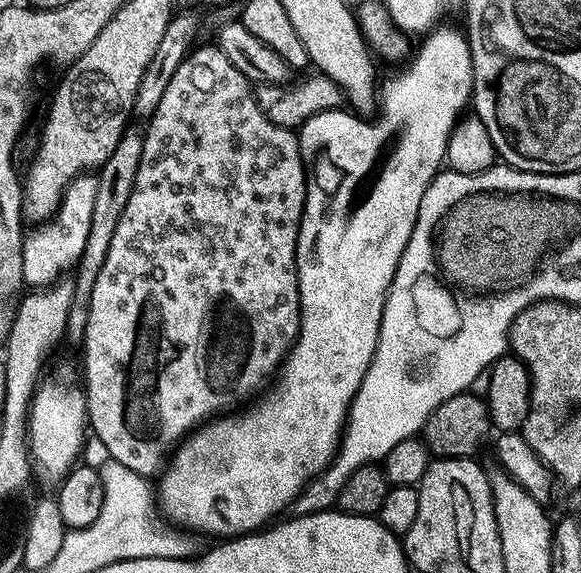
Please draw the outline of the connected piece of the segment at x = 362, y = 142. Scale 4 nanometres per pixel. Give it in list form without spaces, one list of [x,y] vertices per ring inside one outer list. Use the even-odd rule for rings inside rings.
[[[440,28],[421,38],[422,46],[405,62],[406,69],[391,81],[381,82],[380,104],[373,119],[339,107],[312,115],[297,130],[298,150],[306,166],[306,206],[296,243],[298,308],[302,310],[298,338],[286,354],[274,386],[241,411],[199,424],[173,450],[156,481],[156,505],[171,526],[218,537],[214,539],[233,539],[261,530],[285,505],[293,506],[302,490],[334,460],[350,404],[374,358],[386,296],[412,227],[416,227],[424,191],[443,168],[450,134],[474,92],[474,68],[465,32]]]

